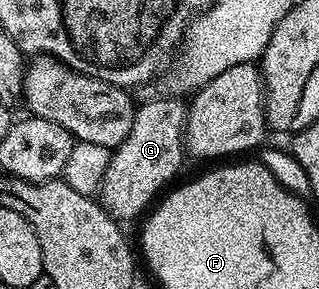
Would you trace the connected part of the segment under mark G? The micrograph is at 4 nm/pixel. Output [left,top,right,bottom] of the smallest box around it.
[98,98,187,220]

